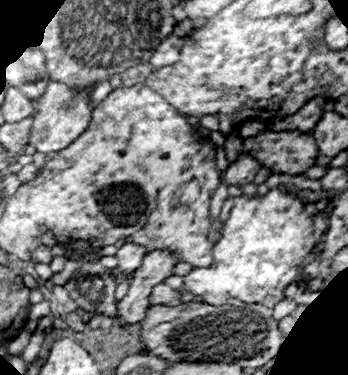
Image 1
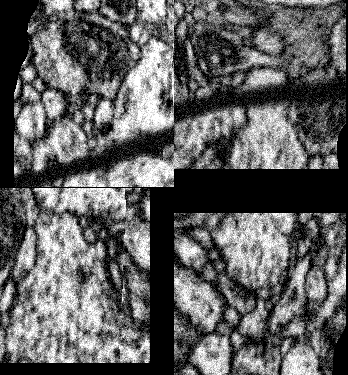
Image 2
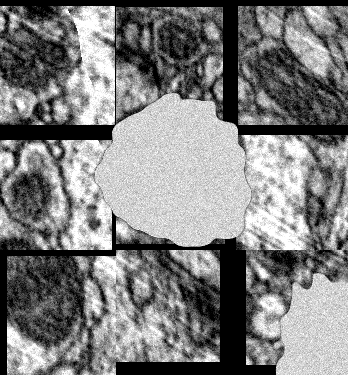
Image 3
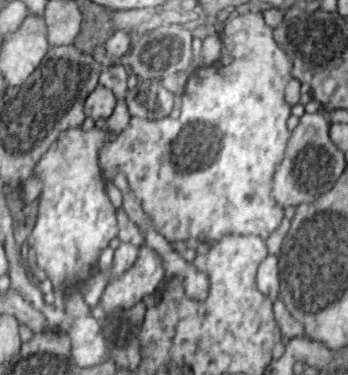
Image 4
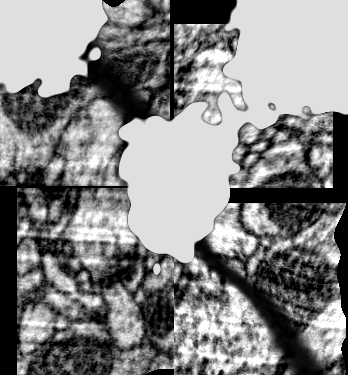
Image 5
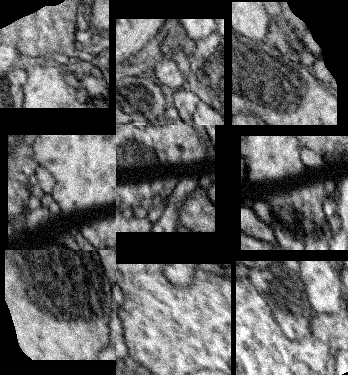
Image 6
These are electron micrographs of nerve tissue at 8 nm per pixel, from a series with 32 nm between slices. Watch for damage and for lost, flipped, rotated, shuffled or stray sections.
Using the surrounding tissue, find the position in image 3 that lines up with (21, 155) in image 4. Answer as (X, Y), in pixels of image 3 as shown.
(327, 144)

